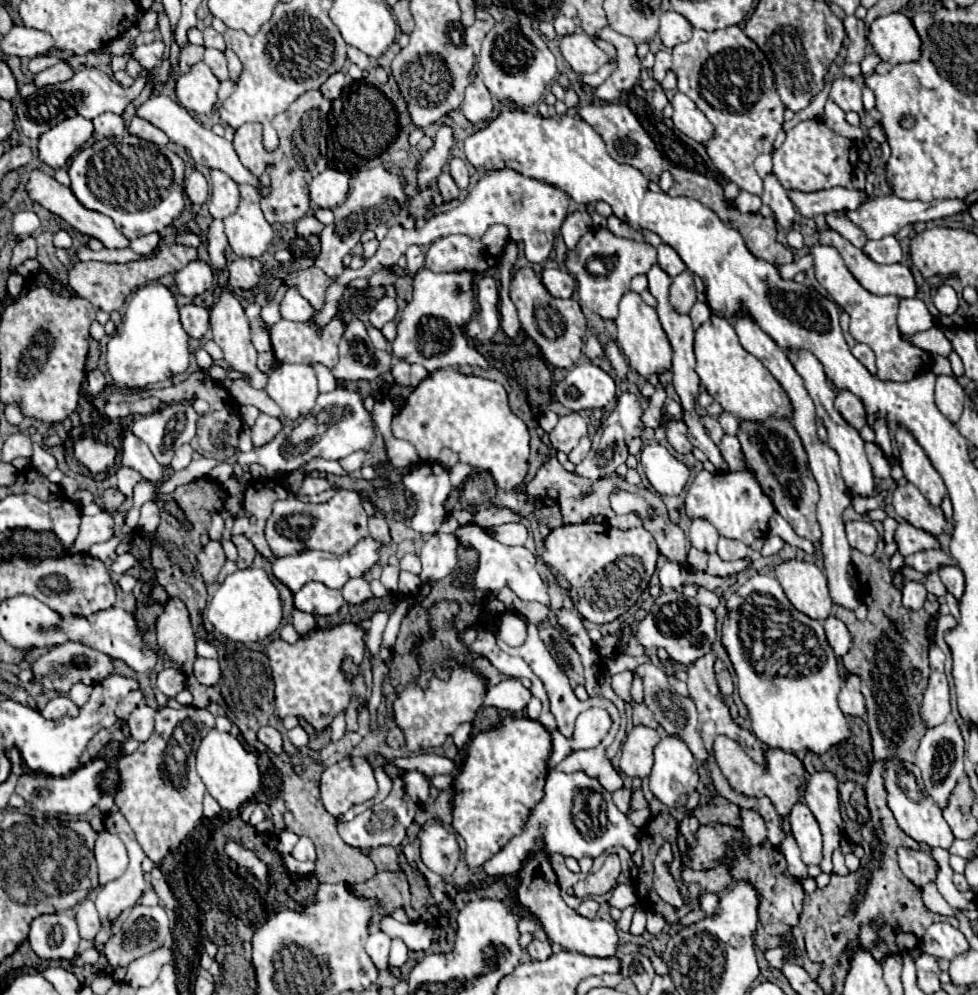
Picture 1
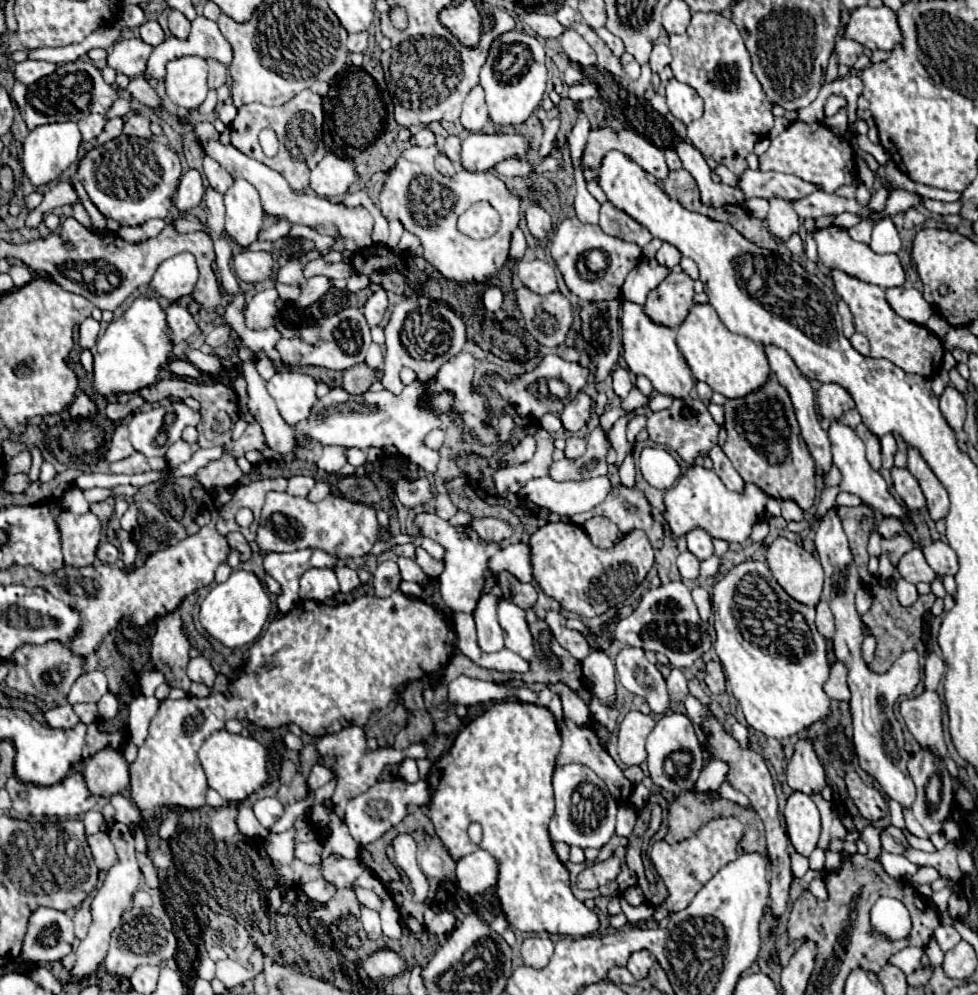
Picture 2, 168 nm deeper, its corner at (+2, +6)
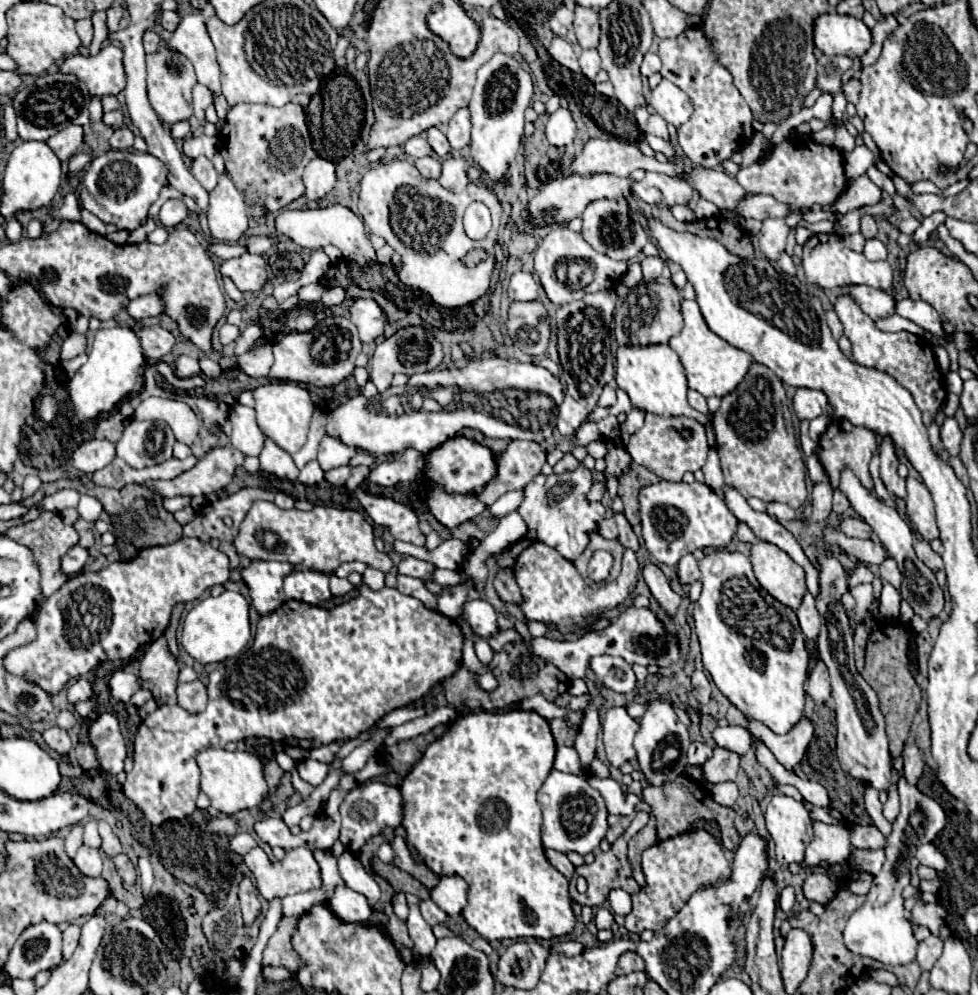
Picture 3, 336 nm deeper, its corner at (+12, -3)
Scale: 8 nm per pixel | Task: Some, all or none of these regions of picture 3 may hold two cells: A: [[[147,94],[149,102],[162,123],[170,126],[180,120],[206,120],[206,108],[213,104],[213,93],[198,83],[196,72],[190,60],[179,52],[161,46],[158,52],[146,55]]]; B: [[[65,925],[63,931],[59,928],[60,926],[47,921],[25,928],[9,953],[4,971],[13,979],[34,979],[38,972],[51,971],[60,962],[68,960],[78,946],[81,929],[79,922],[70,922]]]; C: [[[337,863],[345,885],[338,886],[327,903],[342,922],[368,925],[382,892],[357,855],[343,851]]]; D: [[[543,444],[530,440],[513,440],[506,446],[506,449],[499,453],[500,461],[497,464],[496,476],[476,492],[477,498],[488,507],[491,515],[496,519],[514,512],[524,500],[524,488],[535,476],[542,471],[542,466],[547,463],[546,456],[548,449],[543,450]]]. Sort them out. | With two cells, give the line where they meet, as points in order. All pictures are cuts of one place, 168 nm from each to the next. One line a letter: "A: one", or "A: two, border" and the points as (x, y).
A: two, border (198, 83), (191, 90), (191, 105), (194, 117)
B: two, border (62, 931), (61, 954), (64, 960)
C: two, border (345, 885), (359, 892), (367, 900), (369, 907), (373, 911)
D: two, border (523, 489), (506, 491), (488, 507)

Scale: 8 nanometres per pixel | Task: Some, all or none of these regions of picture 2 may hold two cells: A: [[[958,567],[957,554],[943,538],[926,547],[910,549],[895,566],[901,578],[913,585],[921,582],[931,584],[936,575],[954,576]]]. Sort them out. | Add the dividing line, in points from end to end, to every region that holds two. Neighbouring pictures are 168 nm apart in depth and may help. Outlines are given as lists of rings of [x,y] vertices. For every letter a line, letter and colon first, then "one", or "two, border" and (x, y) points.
A: two, border (922, 548), (921, 551), (924, 559), (936, 574)

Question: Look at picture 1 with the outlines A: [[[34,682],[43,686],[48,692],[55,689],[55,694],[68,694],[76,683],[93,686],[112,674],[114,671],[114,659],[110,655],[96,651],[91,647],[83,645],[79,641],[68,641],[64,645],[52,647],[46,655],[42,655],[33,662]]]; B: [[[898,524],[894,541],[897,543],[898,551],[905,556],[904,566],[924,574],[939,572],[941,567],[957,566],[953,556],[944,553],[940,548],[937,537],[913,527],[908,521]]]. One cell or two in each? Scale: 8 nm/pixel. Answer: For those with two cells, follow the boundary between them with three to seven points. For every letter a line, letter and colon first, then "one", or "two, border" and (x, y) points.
A: one
B: two, border (940, 548), (921, 550), (905, 556)

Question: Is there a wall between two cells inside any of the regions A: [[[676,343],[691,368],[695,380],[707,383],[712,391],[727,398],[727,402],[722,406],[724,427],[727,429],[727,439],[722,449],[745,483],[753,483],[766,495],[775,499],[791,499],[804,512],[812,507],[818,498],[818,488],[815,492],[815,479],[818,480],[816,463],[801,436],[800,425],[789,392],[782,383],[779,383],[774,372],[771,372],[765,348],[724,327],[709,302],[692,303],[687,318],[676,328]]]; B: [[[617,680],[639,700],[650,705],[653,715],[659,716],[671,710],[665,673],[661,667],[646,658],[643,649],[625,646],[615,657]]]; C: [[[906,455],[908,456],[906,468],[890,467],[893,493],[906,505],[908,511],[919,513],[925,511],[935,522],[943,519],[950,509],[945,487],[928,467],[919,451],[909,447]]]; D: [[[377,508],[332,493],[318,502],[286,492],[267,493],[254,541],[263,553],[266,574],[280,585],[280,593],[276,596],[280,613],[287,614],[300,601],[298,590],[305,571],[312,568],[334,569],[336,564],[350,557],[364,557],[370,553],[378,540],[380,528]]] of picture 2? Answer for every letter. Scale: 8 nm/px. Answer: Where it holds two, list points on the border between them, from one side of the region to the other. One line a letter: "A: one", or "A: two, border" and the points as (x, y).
A: two, border (771, 372), (764, 383), (754, 390), (750, 390), (744, 395), (727, 399)
B: one
C: two, border (906, 468), (917, 481), (922, 491), (925, 500), (925, 510)
D: two, border (263, 554), (269, 551), (292, 551), (312, 547), (324, 550), (334, 555), (340, 561)

